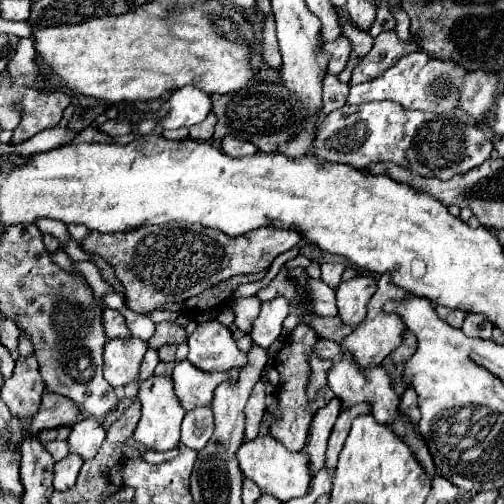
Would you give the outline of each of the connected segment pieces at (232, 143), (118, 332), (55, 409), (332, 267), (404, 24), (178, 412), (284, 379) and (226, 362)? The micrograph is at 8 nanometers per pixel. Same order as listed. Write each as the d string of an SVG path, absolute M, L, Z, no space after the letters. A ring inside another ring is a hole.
M226 136L222 140L222 150L228 152L228 156L248 156L248 154L258 152L258 148L252 142L246 142L238 136Z
M104 308L104 332L108 338L128 338L130 330L124 324L124 316L112 308Z
M46 392L42 396L42 404L38 414L28 426L28 432L38 434L44 428L58 428L58 426L70 426L76 422L80 414L80 408L72 404L66 396L56 396L54 392Z
M322 264L322 266L320 266L320 270L322 270L322 280L324 280L328 286L336 288L336 286L340 284L340 276L342 276L344 268L346 268L344 264Z
M394 6L394 8L392 8L392 16L394 16L394 20L396 20L394 32L398 34L400 40L408 42L408 40L412 38L412 34L410 34L410 18L408 18L408 14L406 14L400 6Z
M152 376L152 378L144 380L140 386L140 392L138 392L138 398L142 402L142 418L134 430L134 440L144 444L146 448L158 450L158 452L166 452L166 450L176 448L176 444L180 440L180 424L182 424L186 410L174 392L172 378Z
M300 322L284 340L284 345L278 352L276 360L274 360L276 370L280 375L277 394L278 404L280 404L280 420L276 424L272 424L270 436L274 436L278 442L282 442L290 452L300 452L302 450L314 412L324 407L324 404L328 404L334 398L334 392L326 385L318 392L318 396L313 401L306 400L304 388L306 388L306 382L308 382L308 374L310 374L306 354L312 348L312 344L316 344L316 334L312 332L312 328L308 328L308 324Z
M218 320L198 324L188 338L188 348L188 360L204 372L226 372L246 364L246 356L236 348L232 332Z

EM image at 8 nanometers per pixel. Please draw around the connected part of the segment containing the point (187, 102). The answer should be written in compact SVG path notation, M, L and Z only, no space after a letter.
M184 86L174 90L170 98L160 106L156 120L162 130L178 130L182 126L190 128L202 122L210 112L210 96L194 86Z

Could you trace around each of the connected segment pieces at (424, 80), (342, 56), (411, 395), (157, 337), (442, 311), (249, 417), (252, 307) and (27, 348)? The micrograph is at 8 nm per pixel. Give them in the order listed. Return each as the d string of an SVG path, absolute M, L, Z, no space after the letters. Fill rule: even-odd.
M424 50L412 52L400 58L392 68L388 68L382 76L350 86L350 94L346 104L364 104L374 100L394 100L406 110L422 110L422 112L436 112L436 114L450 114L458 104L458 86L464 78L466 70L456 66L454 62L442 62L430 58Z
M340 36L338 40L334 42L326 42L322 46L322 52L330 54L330 62L328 62L328 68L326 68L326 74L340 74L348 62L348 56L350 56L350 42Z
M408 388L408 390L404 392L398 410L400 410L402 416L408 418L408 422L410 422L412 426L418 424L418 420L420 420L420 410L418 410L418 402L416 402L416 392L412 392L412 388Z
M160 322L156 324L154 336L148 340L148 348L162 348L164 344L184 344L186 330L180 328L176 322Z
M436 306L436 312L438 312L438 316L444 320L444 322L448 322L450 326L456 326L456 328L462 328L462 322L464 322L464 318L466 318L466 314L464 312L460 312L460 310L450 310L450 308L444 308L444 306Z
M259 380L254 386L250 398L245 406L245 441L251 441L258 435L259 425L265 411L264 385Z
M254 296L252 298L240 298L232 306L232 310L236 312L236 326L238 326L238 330L250 334L252 324L254 324L256 316L260 314L260 300L254 298Z
M21 328L20 329L20 339L18 344L18 351L21 356L28 357L34 353L33 345L30 341L29 335Z

